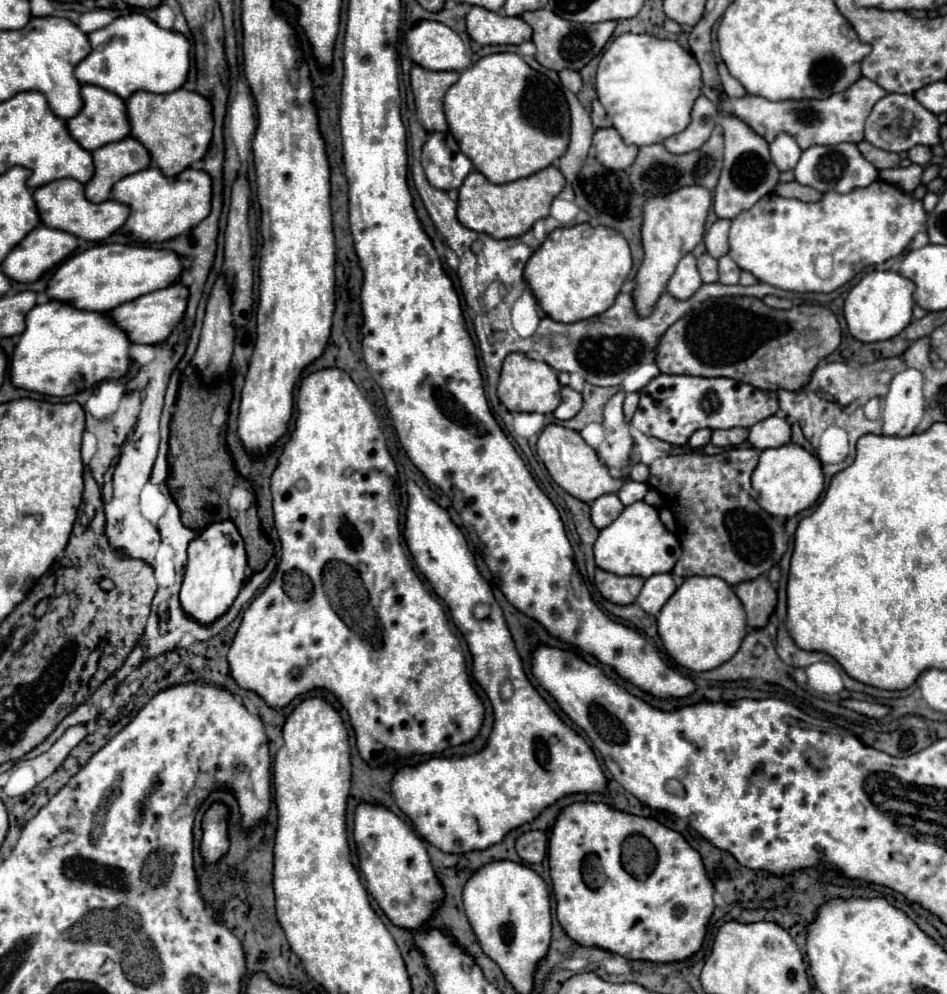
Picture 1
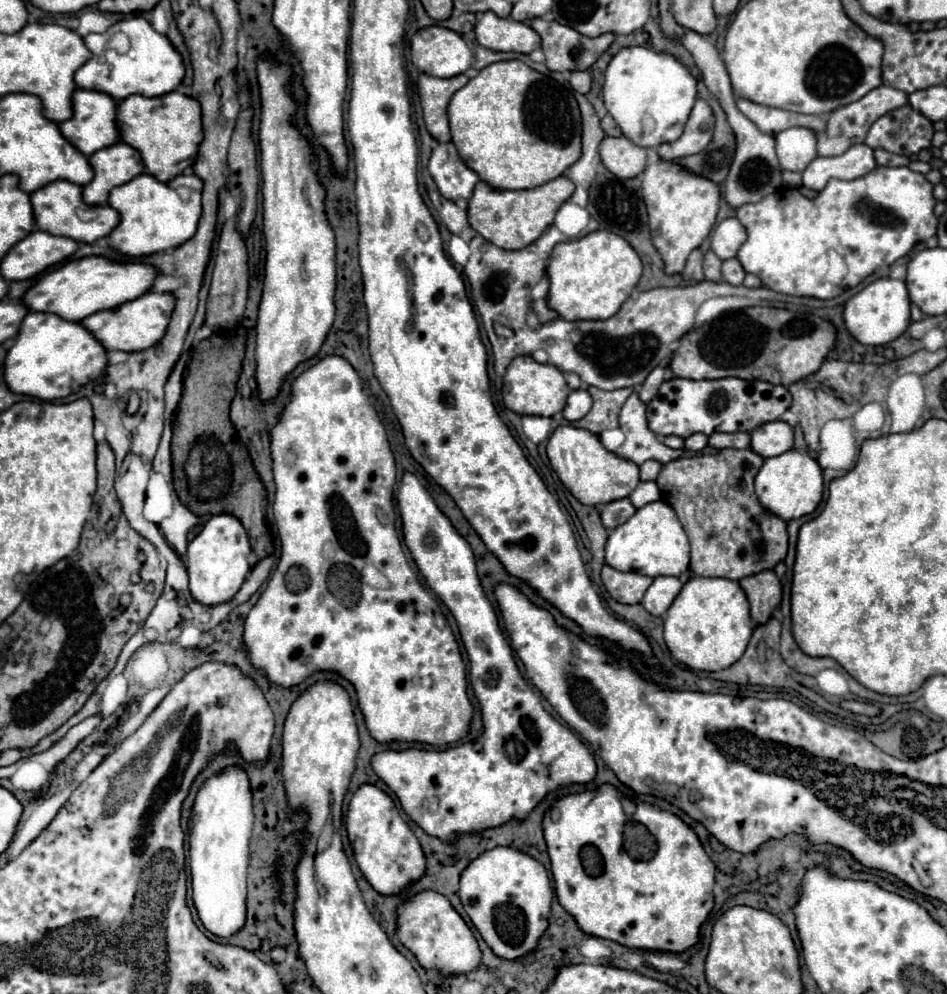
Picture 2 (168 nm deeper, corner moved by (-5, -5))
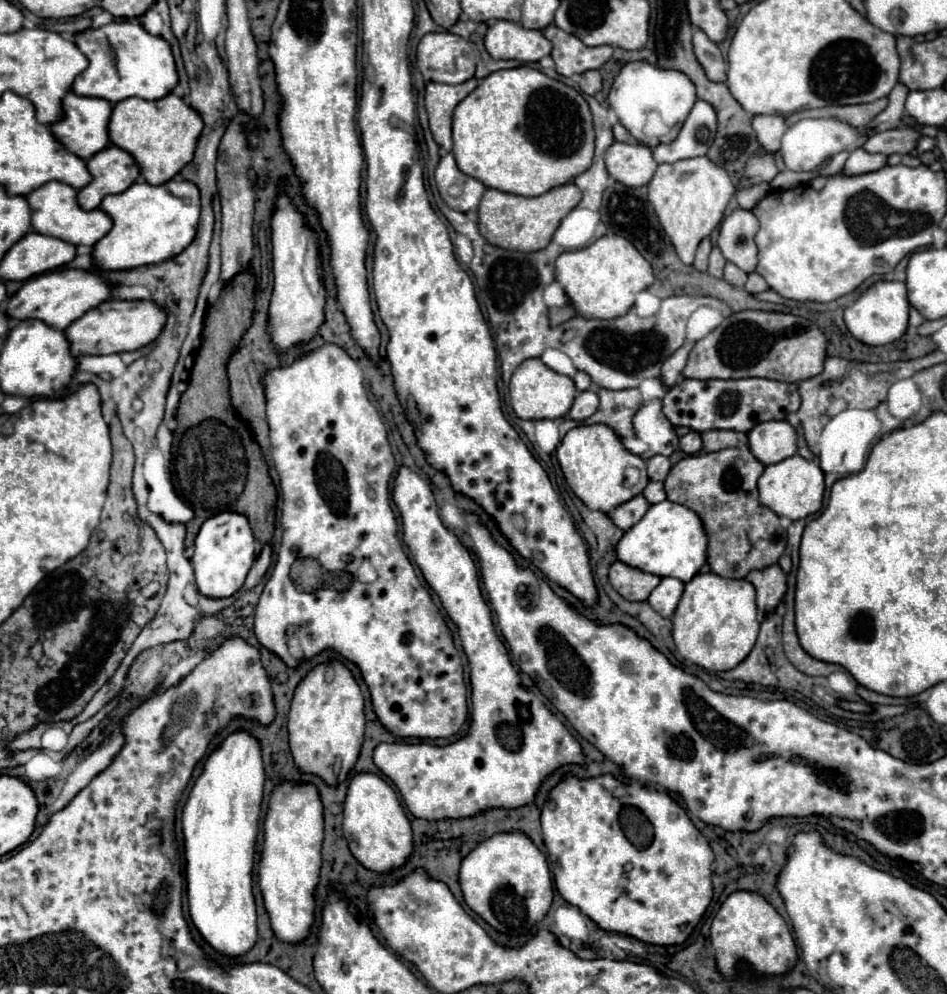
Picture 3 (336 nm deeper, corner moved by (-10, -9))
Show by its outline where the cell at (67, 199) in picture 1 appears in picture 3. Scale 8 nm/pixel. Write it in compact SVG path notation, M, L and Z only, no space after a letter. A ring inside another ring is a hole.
M45 183L39 189L31 191L27 195L29 207L31 207L31 227L33 231L41 235L53 235L57 239L65 239L71 245L93 245L109 227L113 227L113 221L109 215L105 215L101 209L83 211L77 205L77 191L65 183Z

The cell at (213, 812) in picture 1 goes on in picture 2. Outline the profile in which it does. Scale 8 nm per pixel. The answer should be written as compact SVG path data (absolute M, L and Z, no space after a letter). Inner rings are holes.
M228 767L200 787L190 815L192 891L200 921L218 937L234 935L246 921L246 871L252 823L252 791L242 769Z

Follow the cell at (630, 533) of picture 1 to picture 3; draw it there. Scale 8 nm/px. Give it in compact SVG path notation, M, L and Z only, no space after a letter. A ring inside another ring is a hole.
M661 501L651 505L643 519L625 531L617 543L617 557L641 571L689 583L707 561L707 533L695 511L673 501Z

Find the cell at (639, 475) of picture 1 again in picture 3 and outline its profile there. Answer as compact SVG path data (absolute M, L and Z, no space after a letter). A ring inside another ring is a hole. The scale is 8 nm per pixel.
M653 455L649 461L647 461L647 471L649 471L649 479L651 481L663 481L667 477L671 469L671 463L665 455Z

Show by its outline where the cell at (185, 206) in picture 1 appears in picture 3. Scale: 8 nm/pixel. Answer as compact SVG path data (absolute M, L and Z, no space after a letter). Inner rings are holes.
M171 179L163 185L139 181L119 195L107 195L101 201L101 211L113 219L113 227L93 245L95 265L105 271L135 269L171 259L193 241L199 223L199 191L185 179Z

